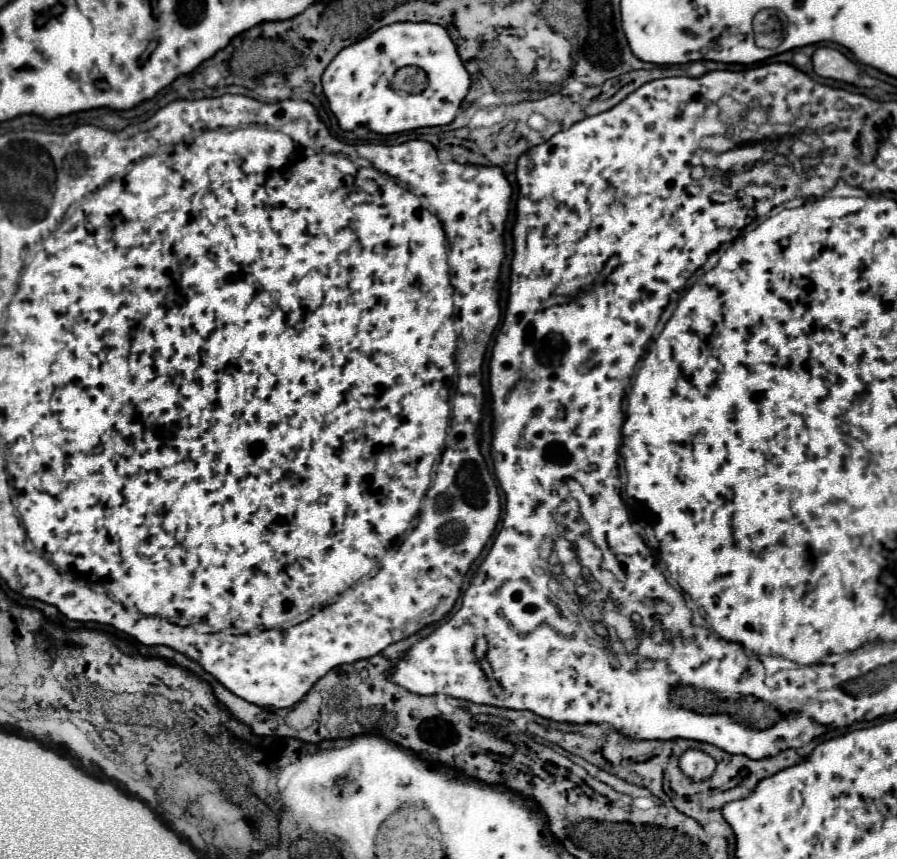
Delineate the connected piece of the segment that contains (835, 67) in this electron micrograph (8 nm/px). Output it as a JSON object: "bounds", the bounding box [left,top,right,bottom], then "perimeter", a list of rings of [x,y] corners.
{"bounds":[812,46,860,84],"perimeter":[[[826,46],[818,48],[812,56],[812,64],[814,64],[814,72],[822,78],[832,78],[848,84],[856,84],[860,78],[858,66],[852,60],[848,60],[840,50],[834,48],[826,48]]]}

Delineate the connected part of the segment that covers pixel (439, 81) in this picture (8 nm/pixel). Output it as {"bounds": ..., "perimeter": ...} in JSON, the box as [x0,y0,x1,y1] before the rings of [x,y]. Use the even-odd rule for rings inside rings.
{"bounds":[322,22,470,134],"perimeter":[[[396,22],[340,50],[328,64],[322,86],[328,106],[342,130],[368,126],[376,134],[396,134],[424,126],[450,124],[470,88],[470,74],[446,28],[430,22]],[[404,66],[420,66],[428,74],[428,88],[424,92],[402,96],[392,90],[396,70]]]}

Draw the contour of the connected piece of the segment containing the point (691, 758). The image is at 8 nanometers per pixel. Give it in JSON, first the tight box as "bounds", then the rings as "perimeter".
{"bounds":[680,750,716,782],"perimeter":[[[686,750],[682,756],[680,756],[680,770],[694,782],[704,782],[708,780],[714,770],[716,770],[716,760],[702,752],[702,750]]]}

